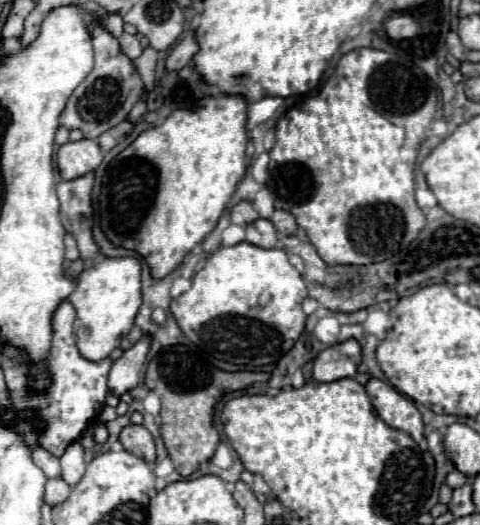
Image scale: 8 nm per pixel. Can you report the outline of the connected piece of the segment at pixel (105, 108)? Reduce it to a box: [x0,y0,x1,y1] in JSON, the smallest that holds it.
[61,28,143,138]

